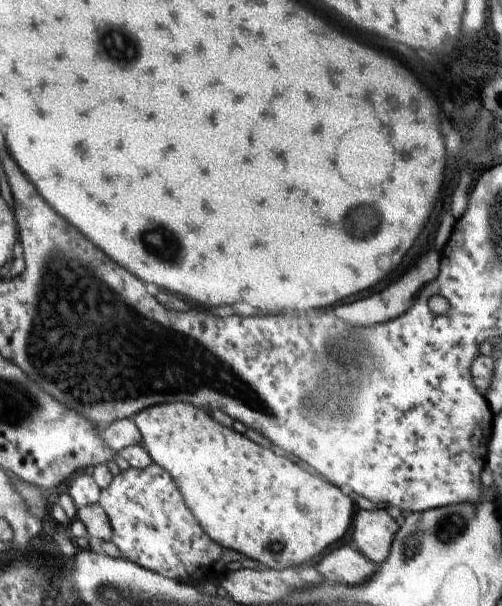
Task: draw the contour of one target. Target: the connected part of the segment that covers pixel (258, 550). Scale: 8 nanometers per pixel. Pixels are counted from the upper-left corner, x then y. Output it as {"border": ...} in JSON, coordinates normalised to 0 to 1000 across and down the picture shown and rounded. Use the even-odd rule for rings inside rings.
{"border":[[[311,668],[259,693],[279,711],[281,736],[305,764],[333,776],[414,888],[532,939],[556,942],[616,929],[679,891],[703,861],[707,828],[673,802],[600,779],[572,756],[442,703],[400,672]]]}

